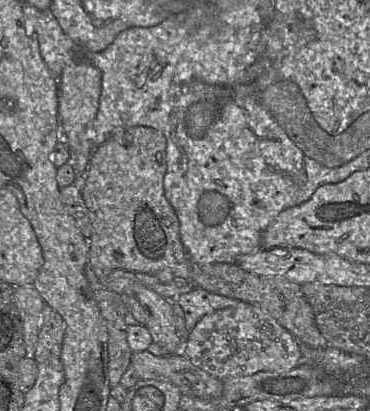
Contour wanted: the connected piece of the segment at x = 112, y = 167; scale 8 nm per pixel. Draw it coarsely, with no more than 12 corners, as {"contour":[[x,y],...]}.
{"contour":[[114,130],[81,195],[88,262],[261,307],[299,344],[329,346],[301,285],[199,264],[164,195],[165,136]]}

